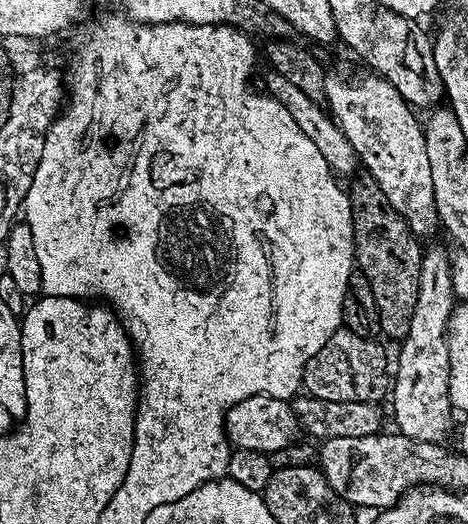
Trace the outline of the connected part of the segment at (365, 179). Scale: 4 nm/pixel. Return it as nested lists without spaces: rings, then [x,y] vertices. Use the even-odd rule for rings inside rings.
[[[361,173],[352,180],[353,184],[348,184],[347,194],[349,197],[349,204],[351,205],[351,213],[353,214],[353,254],[355,256],[356,270],[362,271],[367,277],[367,281],[371,281],[371,293],[375,293],[375,305],[379,309],[379,325],[381,326],[380,334],[386,335],[389,339],[400,341],[407,337],[409,326],[411,325],[411,317],[415,313],[415,301],[419,297],[419,277],[421,276],[421,256],[423,254],[423,247],[418,236],[413,234],[412,229],[407,225],[407,221],[401,215],[401,212],[395,210],[394,207],[387,201],[387,197],[383,193],[383,189],[379,189],[379,185],[367,173]]]

